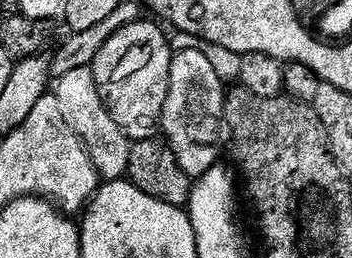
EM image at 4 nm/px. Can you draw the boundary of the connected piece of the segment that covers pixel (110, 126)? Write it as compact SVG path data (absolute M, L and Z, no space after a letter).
M91 68L67 72L55 78L54 95L58 99L58 108L62 110L62 119L66 119L66 127L70 127L74 135L84 142L84 149L90 155L99 177L104 181L127 178L133 142L120 130L118 123L114 123L110 111L106 111Z

